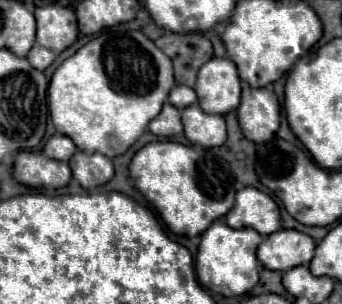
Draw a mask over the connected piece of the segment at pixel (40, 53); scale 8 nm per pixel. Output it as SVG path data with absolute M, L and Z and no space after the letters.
M35 45L35 47L29 51L27 59L29 59L29 63L31 63L35 69L45 71L45 69L53 63L55 53L53 53L51 49L45 49L45 47L41 47L41 45Z

